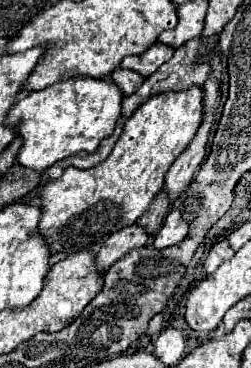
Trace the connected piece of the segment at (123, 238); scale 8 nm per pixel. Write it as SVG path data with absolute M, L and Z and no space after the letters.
M130 225L130 227L124 227L120 231L112 233L110 239L104 241L104 245L100 247L100 251L96 255L96 261L94 261L96 271L100 275L104 275L110 265L114 265L118 259L128 255L132 249L144 247L146 243L148 243L148 233L138 225Z

